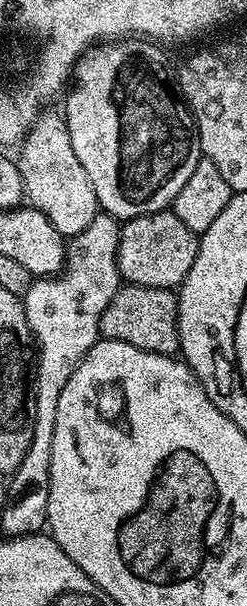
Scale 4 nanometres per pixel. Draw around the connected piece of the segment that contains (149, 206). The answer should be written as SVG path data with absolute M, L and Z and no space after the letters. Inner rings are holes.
M146 38L100 43L76 64L66 93L65 119L69 142L73 142L73 154L77 154L81 166L85 166L85 174L89 174L89 182L93 182L93 190L97 190L100 209L120 222L170 209L181 186L189 182L189 174L197 170L201 158L195 118L162 51L166 52L158 43Z

